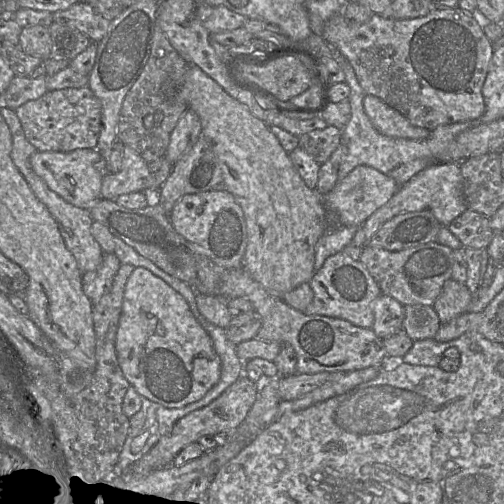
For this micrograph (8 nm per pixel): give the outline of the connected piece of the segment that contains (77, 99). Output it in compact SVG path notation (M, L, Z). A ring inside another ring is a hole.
M89 86L81 87L81 88L65 88L60 90L52 90L47 91L43 96L36 100L30 100L23 105L19 106L15 109L15 112L21 122L22 128L24 130L25 136L27 140L37 149L37 151L54 151L54 152L71 152L75 149L79 148L90 148L96 149L98 144L98 139L101 130L102 124L102 104L98 97L94 94L94 92L89 88Z

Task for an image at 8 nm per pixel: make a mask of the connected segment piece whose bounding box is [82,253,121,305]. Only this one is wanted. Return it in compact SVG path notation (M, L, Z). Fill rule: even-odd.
M104 253L99 268L82 275L83 291L93 305L111 290L113 279L120 266L121 262L115 253Z

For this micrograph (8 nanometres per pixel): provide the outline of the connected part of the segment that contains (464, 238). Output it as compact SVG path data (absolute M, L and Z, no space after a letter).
M470 209L454 219L448 228L464 248L487 249L495 235L490 218Z

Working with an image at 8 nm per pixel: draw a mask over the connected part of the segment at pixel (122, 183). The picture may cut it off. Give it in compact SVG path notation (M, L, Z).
M125 145L120 172L106 173L102 180L102 199L114 200L123 194L140 192L151 187L148 163L132 147Z

